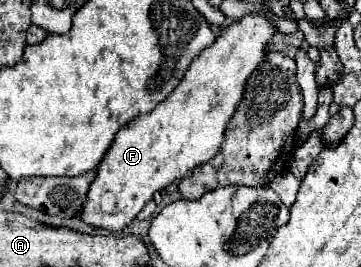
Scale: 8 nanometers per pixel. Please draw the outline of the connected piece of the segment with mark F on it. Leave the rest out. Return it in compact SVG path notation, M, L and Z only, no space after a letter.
M244 16L226 26L216 42L192 60L176 90L160 106L150 114L136 116L116 134L76 216L92 228L120 232L152 200L154 192L168 188L196 166L208 162L220 150L224 124L230 122L240 104L244 82L264 60L266 44L272 36L274 26L260 16Z

